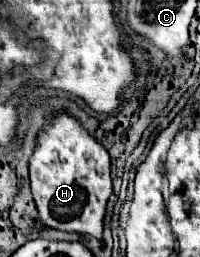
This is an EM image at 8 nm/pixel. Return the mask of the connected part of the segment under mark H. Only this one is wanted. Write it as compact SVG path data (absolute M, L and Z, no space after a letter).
M61 112L51 118L45 132L41 132L39 144L29 162L31 194L41 224L63 232L101 238L107 200L113 194L109 170L111 160L107 150L95 142L75 118Z

